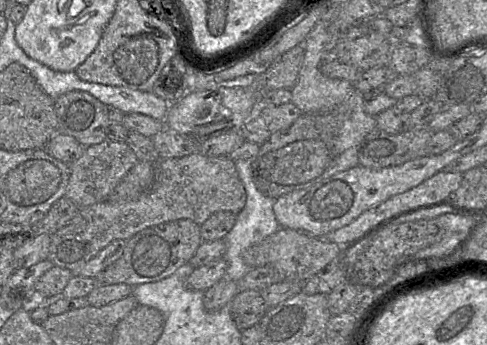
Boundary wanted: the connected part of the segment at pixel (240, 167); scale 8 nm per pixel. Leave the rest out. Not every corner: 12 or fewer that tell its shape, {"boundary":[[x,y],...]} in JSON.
{"boundary":[[251,159],[235,161],[244,208],[225,236],[227,278],[253,269],[243,252],[277,232],[273,206],[252,178]]}

